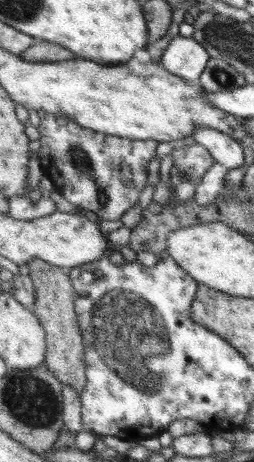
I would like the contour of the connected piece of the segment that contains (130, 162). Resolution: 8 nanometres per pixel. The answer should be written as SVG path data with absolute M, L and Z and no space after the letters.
M39 109L37 114L41 118L37 128L41 134L38 140L41 169L67 201L108 220L120 219L129 207L137 203L148 183L148 167L156 156L157 141L106 135L43 109Z

